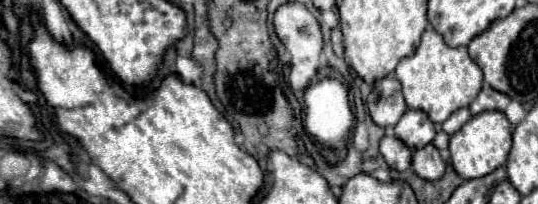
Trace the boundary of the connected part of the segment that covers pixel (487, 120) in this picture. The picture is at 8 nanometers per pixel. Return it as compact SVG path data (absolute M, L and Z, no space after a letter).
M487 110L473 116L461 130L451 136L449 142L451 164L455 172L463 178L483 178L489 172L505 166L509 150L511 150L511 122L499 110Z

